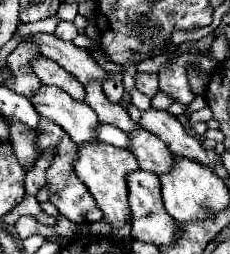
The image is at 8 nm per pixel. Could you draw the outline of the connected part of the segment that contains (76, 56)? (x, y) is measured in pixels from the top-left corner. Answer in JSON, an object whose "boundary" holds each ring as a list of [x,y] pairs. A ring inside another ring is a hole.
{"boundary":[[[31,34],[31,40],[39,46],[41,54],[55,60],[67,72],[71,72],[81,84],[89,80],[105,80],[105,70],[93,60],[93,56],[85,50],[75,46],[73,42],[65,42],[55,34]]]}

